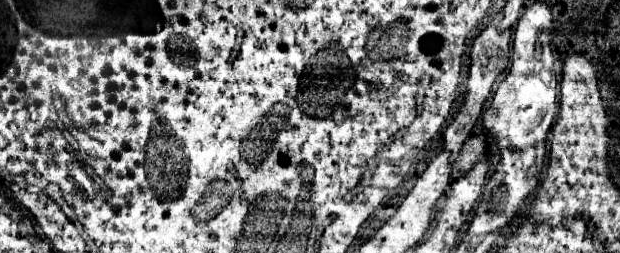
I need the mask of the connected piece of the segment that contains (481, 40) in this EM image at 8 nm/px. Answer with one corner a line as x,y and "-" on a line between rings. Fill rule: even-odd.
490,23
490,25
476,37
474,47
472,47
472,53
470,53
470,75
468,75
466,101
464,101
464,105
460,107
458,115
454,117
454,121
452,121
452,123
446,127
446,131
444,131
444,149
450,151
452,155
456,155
456,153
460,151
462,143
470,137
470,131
472,131
476,119
478,119
480,113
482,113
482,105
484,105
484,101
488,99
490,89
492,89
496,77
508,67
508,63
510,63
510,47
508,47
508,43
510,43
510,33
506,31
506,33
500,35
498,29
496,29
496,23

